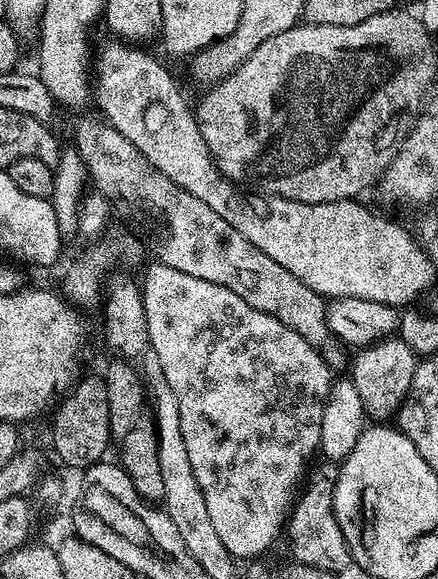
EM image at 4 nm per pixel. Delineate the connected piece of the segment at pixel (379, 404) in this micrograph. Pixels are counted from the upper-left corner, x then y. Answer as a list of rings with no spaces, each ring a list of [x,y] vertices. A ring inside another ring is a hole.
[[[393,335],[376,341],[372,345],[365,345],[355,350],[356,358],[351,358],[350,380],[354,387],[358,387],[358,396],[362,399],[365,414],[373,422],[384,423],[388,416],[395,414],[403,403],[405,395],[410,391],[410,383],[418,364],[418,358],[406,343],[400,341],[399,336]]]

